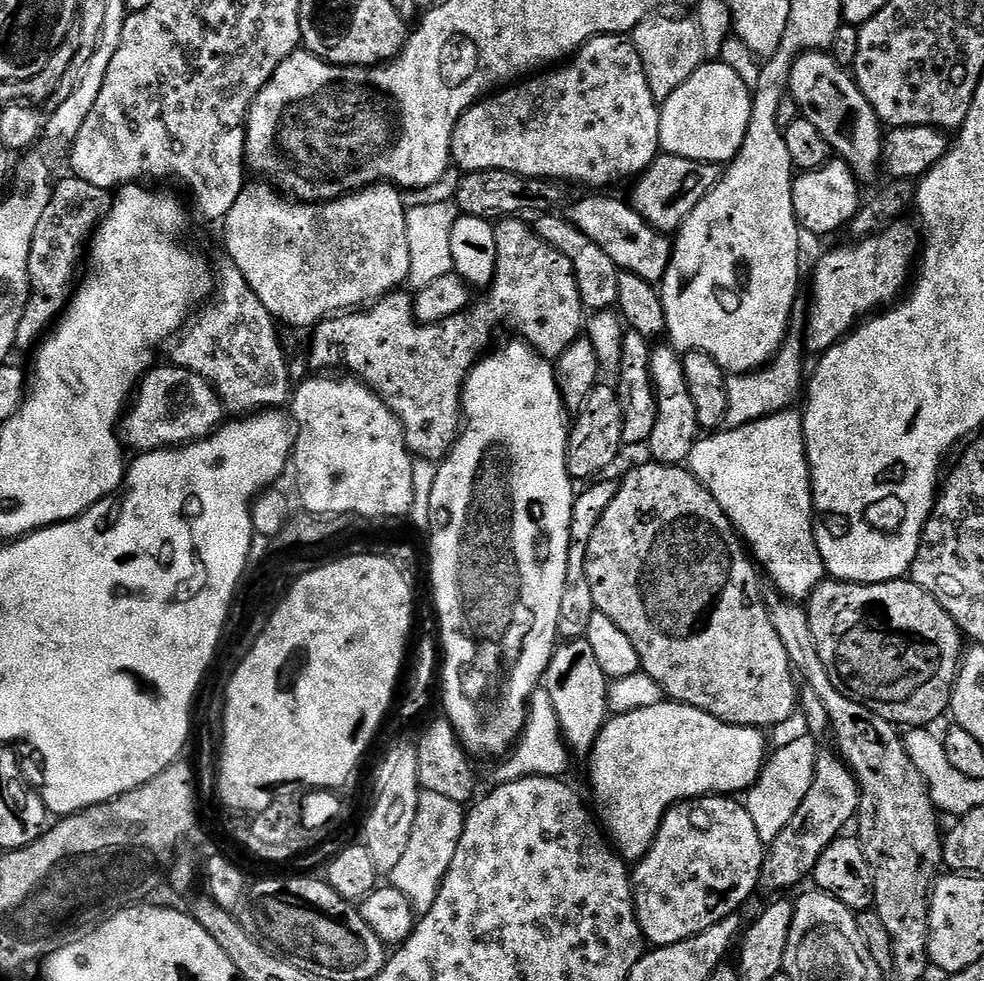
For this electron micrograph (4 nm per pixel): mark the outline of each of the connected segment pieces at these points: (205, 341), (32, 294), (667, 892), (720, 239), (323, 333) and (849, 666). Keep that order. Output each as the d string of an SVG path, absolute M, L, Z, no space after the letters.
M227 258L221 260L220 269L217 267L214 272L214 291L207 301L206 307L203 309L205 312L202 313L200 317L197 315L195 319L193 319L191 323L179 333L178 339L171 345L171 348L173 347L171 363L177 368L185 368L194 374L198 374L202 378L206 378L206 382L210 382L213 390L219 394L220 403L223 404L225 413L231 414L233 417L243 418L249 414L255 414L265 410L283 409L285 405L289 403L290 397L293 395L294 380L292 384L292 376L288 373L288 356L284 353L283 346L280 345L279 330L281 331L281 329L278 327L278 321L272 317L270 310L266 310L266 306L262 306L262 302L258 299L258 294L254 294L254 290L250 290L246 278L242 278L238 266L234 266L232 261Z
M71 174L65 176L65 180L55 181L50 206L46 206L42 218L38 218L34 242L30 242L28 301L18 322L17 349L35 349L41 337L64 315L64 309L72 299L92 233L112 208L113 197L109 189L90 186L90 182L82 182L82 178Z
M701 796L698 800L685 800L683 804L675 804L662 818L660 829L650 846L650 850L635 865L634 871L631 873L632 900L636 903L636 917L645 941L658 948L670 946L674 942L682 942L694 934L702 934L702 930L714 926L714 922L722 922L722 918L743 909L743 904L751 898L752 891L760 884L760 871L764 865L765 851L766 845L762 842L762 838L758 838L758 829L754 827L754 818L750 818L748 809L739 799L726 796Z
M752 108L752 121L749 123L748 133L745 141L742 142L741 149L730 163L723 169L720 181L690 210L690 214L682 222L680 231L675 233L672 246L672 261L666 270L664 279L658 285L658 291L662 298L662 306L666 310L666 326L668 327L666 336L671 347L681 353L701 352L710 354L714 362L724 369L728 374L747 374L755 372L767 365L769 361L784 346L784 341L789 335L788 323L792 320L792 307L796 304L796 291L800 288L802 277L798 272L798 232L800 224L794 214L794 202L792 201L792 182L794 179L794 169L790 150L786 150L786 138L778 124L772 124L772 108Z
M505 218L495 225L496 230L496 269L494 270L494 278L490 287L487 289L484 301L473 303L467 310L458 313L456 316L446 318L440 324L420 324L416 321L416 315L412 309L413 297L407 296L404 290L397 290L390 293L389 296L383 296L381 300L377 300L375 304L363 309L353 310L343 313L339 316L329 316L327 320L323 320L321 324L316 325L311 333L312 345L308 348L308 360L313 364L316 370L343 370L345 373L351 374L364 383L379 400L387 406L387 408L395 414L398 422L404 428L404 441L408 443L408 451L413 457L421 460L430 460L433 462L442 462L452 453L452 447L456 445L462 431L462 397L464 394L464 384L468 381L468 376L472 372L472 367L480 361L480 359L489 351L488 343L492 340L492 331L500 328L505 324L519 339L528 344L536 352L539 352L545 360L555 362L560 355L566 350L566 346L570 346L570 342L581 339L582 333L586 328L586 309L580 291L578 290L578 282L574 274L574 266L570 266L570 258L565 258L562 254L558 254L558 250L554 250L547 244L544 239L536 233L535 227L531 223L523 224L520 218Z
M825 578L820 585L812 591L812 595L806 601L808 621L810 622L810 634L814 634L814 646L818 646L818 658L822 658L822 666L826 666L826 674L830 674L830 682L846 698L874 710L882 718L886 718L897 726L907 726L909 729L932 726L940 715L949 711L952 703L952 691L956 685L956 679L960 673L960 661L964 659L966 651L966 637L960 631L960 627L946 614L944 607L940 605L922 586L918 586L911 578L887 580L877 584L850 584L846 580L833 580Z

